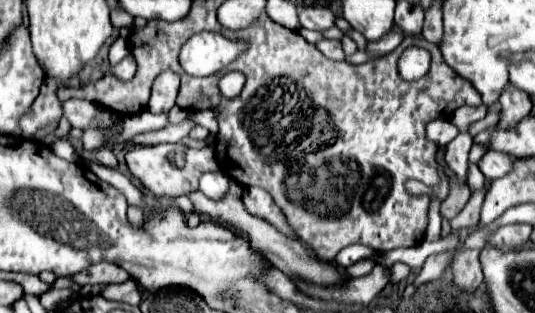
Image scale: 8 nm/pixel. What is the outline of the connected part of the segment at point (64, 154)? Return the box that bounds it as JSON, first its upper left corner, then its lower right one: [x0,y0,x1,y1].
[50,138,78,162]

